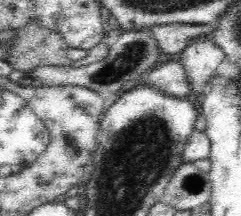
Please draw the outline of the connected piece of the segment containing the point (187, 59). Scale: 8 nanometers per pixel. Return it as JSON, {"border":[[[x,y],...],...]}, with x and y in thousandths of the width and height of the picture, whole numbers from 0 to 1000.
{"border":[[[822,157],[780,176],[747,245],[747,292],[772,315],[797,431],[830,440],[859,421],[880,347],[925,282],[934,245],[888,199],[876,167]]]}

